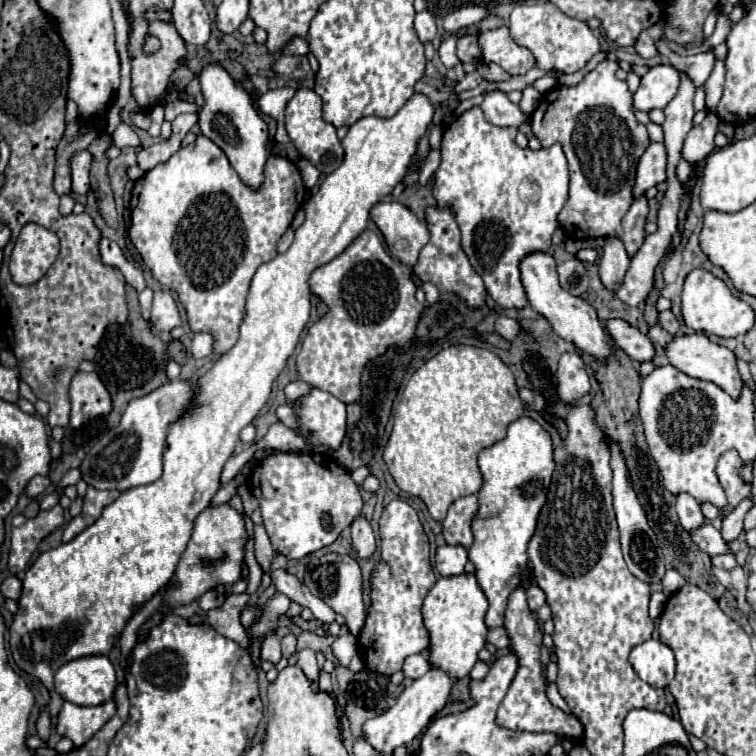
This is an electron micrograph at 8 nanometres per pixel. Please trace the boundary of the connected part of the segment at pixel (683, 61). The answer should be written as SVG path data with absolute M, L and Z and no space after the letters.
M705 51L705 53L699 53L699 55L691 55L691 57L685 57L685 55L679 55L679 53L671 53L669 55L669 63L673 67L677 67L677 69L687 71L687 75L693 79L693 83L697 83L697 87L703 87L707 77L713 71L715 57L713 57L711 51Z

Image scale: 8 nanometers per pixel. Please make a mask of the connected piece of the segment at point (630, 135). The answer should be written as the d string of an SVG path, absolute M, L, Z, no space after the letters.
M601 61L577 87L555 87L547 95L543 95L539 107L531 115L533 135L543 143L543 147L551 147L559 143L567 155L571 183L569 183L569 199L565 207L559 211L557 221L563 225L569 237L577 239L597 239L597 237L621 237L621 219L633 203L633 179L637 161L649 145L647 129L633 115L633 93L627 89L625 81L615 77L617 71L615 61Z

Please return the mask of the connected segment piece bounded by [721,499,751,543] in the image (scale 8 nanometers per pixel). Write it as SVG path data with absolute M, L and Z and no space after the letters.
M743 499L741 505L729 513L725 519L723 519L723 527L721 527L721 537L725 539L725 543L731 543L739 537L739 533L743 531L743 519L745 519L745 513L751 509L751 501L749 499Z

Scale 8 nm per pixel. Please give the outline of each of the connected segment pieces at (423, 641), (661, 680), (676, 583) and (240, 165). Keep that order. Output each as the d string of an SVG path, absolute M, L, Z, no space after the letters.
M393 499L383 509L383 515L379 519L379 537L381 537L381 541L379 541L381 557L379 557L379 563L371 571L371 593L369 593L371 605L367 607L365 627L357 637L357 645L359 645L359 655L363 657L363 661L369 669L391 677L393 673L397 673L403 667L405 657L409 657L413 653L421 653L423 649L429 647L429 635L423 625L421 605L423 605L423 599L429 593L429 589L435 585L435 575L433 575L431 561L429 561L429 539L417 517L417 511L411 505L407 505L401 499Z
M649 639L641 645L637 645L631 651L629 661L631 661L635 673L651 687L663 689L675 677L675 655L659 639Z
M667 571L665 573L665 579L661 581L663 583L663 593L669 597L669 595L673 595L673 593L677 593L683 585L685 585L685 579L677 573L677 571Z
M205 63L199 71L199 83L205 99L203 109L199 111L201 133L223 149L241 181L257 189L263 183L263 167L271 153L267 149L267 125L261 119L253 97L233 81L233 77L221 67L221 63Z

